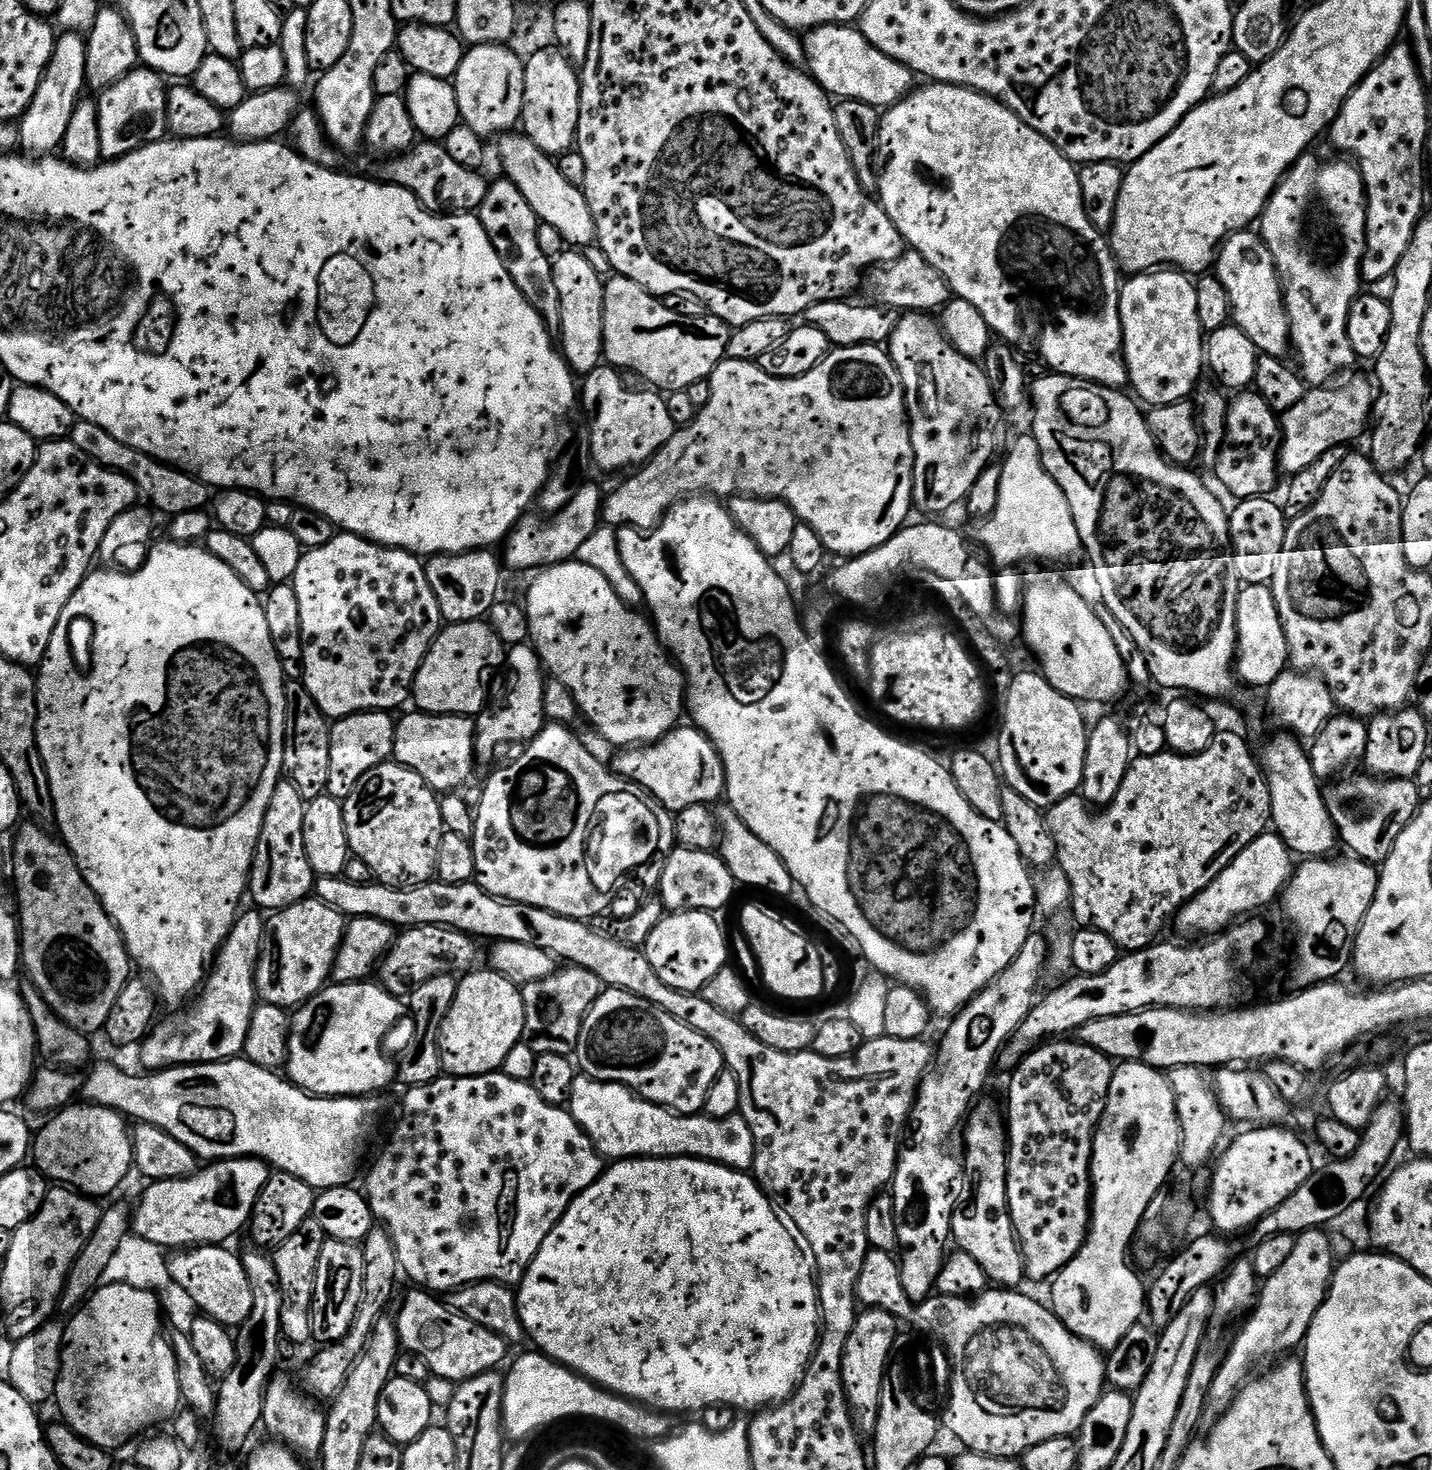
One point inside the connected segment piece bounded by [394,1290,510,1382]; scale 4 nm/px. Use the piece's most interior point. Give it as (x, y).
(455, 1347)

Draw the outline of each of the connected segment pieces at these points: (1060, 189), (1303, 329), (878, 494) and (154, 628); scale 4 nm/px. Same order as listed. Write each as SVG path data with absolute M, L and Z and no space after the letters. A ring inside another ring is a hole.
M928 82L923 85L925 88L917 87L899 100L897 104L892 105L880 117L880 142L878 145L878 156L882 161L882 167L878 172L878 199L880 205L886 210L886 214L890 214L890 222L894 222L894 226L898 226L898 230L902 234L905 245L911 251L922 254L922 258L926 258L926 262L930 262L930 266L934 266L934 270L938 270L938 274L942 274L942 278L947 282L948 287L952 289L952 295L957 300L965 300L970 302L970 306L974 306L974 310L978 310L978 314L982 314L982 318L988 323L989 333L996 332L1001 341L1013 342L1024 332L1024 311L1028 307L1032 307L1034 311L1040 315L1040 356L1049 364L1053 373L1062 376L1073 376L1079 380L1088 380L1092 384L1101 384L1107 388L1123 389L1128 384L1128 367L1124 361L1124 335L1122 334L1122 322L1120 321L1120 286L1122 283L1122 272L1116 262L1116 257L1112 255L1111 243L1106 239L1105 233L1098 231L1090 222L1090 218L1084 209L1082 202L1082 186L1080 185L1080 173L1077 165L1068 160L1056 147L1048 141L1042 134L1038 134L1038 130L1034 130L1030 126L1026 126L1026 122L1022 122L1022 118L1018 118L1018 114L1014 114L1007 106L995 100L993 96L987 96L981 92L976 92L972 88L963 88L962 86L954 86L953 84L937 84Z
M1312 155L1299 156L1280 179L1280 185L1260 215L1258 234L1266 242L1280 276L1288 311L1290 344L1295 351L1296 348L1300 351L1300 360L1304 363L1302 375L1309 385L1324 386L1358 364L1354 346L1350 346L1350 334L1346 334L1346 322L1350 318L1350 306L1362 292L1360 271L1368 250L1368 191L1355 163L1344 158L1319 160Z
M859 344L849 348L833 347L814 370L802 374L798 378L774 378L760 368L759 363L751 360L724 359L712 371L708 380L710 386L710 402L697 411L696 417L683 425L672 435L670 442L662 446L652 455L651 460L639 470L633 471L629 480L624 480L612 493L602 500L602 520L607 527L621 529L625 526L651 530L660 525L660 520L677 500L697 494L707 494L713 498L731 498L737 496L759 496L762 500L781 500L794 510L797 521L809 524L822 538L825 549L829 553L837 552L840 558L861 556L878 546L882 546L892 535L909 523L908 511L913 511L912 479L914 478L914 446L912 445L912 427L908 425L908 405L904 402L902 378L894 366L887 351L879 344Z
M153 543L147 549L149 552L144 565L136 573L93 570L84 579L82 586L74 590L66 616L69 621L92 620L92 630L97 636L94 640L96 656L88 676L83 676L76 669L66 629L58 627L54 630L36 676L36 741L50 782L54 824L60 827L59 839L72 851L82 878L86 878L90 890L94 890L100 899L106 914L118 926L133 965L139 971L141 968L149 972L144 974L150 977L163 1003L165 1000L168 1004L183 1005L199 993L224 939L236 924L242 908L240 899L245 899L248 890L248 876L252 872L258 834L262 830L270 798L274 798L274 790L284 770L286 677L282 662L274 650L270 626L266 623L264 605L258 593L250 590L250 586L246 586L246 582L242 582L242 578L238 578L238 574L234 574L226 562L218 562L218 558L214 558L207 548L194 544L167 543Z

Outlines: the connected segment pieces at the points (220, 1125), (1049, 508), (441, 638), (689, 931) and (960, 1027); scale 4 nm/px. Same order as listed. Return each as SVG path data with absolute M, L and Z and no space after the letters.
M246 1058L235 1060L223 1060L217 1064L182 1064L179 1068L161 1068L149 1071L148 1076L135 1076L132 1072L127 1072L124 1068L119 1068L116 1064L104 1060L101 1064L91 1065L92 1073L86 1076L86 1087L82 1096L87 1103L97 1104L103 1108L112 1108L121 1116L129 1118L134 1122L141 1122L158 1126L170 1138L178 1138L182 1146L186 1146L201 1161L215 1162L218 1160L237 1160L240 1156L254 1156L257 1160L263 1160L265 1164L271 1166L277 1172L294 1174L294 1178L302 1178L312 1188L323 1190L325 1188L343 1188L349 1183L348 1180L356 1172L356 1167L360 1164L360 1155L364 1152L364 1147L368 1144L368 1139L372 1136L372 1131L376 1128L376 1119L380 1116L380 1104L371 1095L367 1096L314 1096L297 1088L295 1084L289 1082L283 1075L277 1074L273 1069L263 1068Z
M1025 434L1018 437L1009 446L1008 457L999 467L1001 484L998 486L997 506L991 516L979 525L980 544L988 551L987 559L996 566L1020 566L1016 564L1023 560L1064 560L1076 551L1079 553L1082 545L1078 526L1074 526L1074 514L1070 514L1070 502L1066 502L1066 494L1062 494L1062 486L1058 486L1058 482L1050 478L1035 436Z
M475 620L474 622L466 622L465 624L448 624L441 627L440 632L436 635L436 640L430 646L430 650L426 654L426 658L422 662L422 666L418 670L416 675L416 683L414 685L414 704L415 707L421 712L428 712L431 716L467 716L469 718L475 718L485 711L488 700L488 683L492 680L492 675L496 672L496 667L503 665L506 660L506 648L501 643L501 640L491 624L484 620Z
M668 912L660 919L658 926L650 930L650 938L646 938L642 951L654 974L658 974L658 978L662 978L666 986L683 992L699 993L706 986L706 982L710 982L710 978L714 978L714 974L718 974L718 970L722 970L729 963L728 940L724 937L723 926L716 919L711 912Z
M1039 930L1033 931L1026 938L1022 950L1018 950L1014 962L1010 962L1010 966L1006 966L1006 970L1002 970L1002 974L998 974L994 982L987 984L969 1004L964 1005L960 1012L947 1021L948 1029L940 1040L940 1048L938 1044L935 1049L934 1063L924 1073L924 1080L916 1092L916 1100L912 1103L912 1112L908 1116L906 1135L900 1145L896 1172L890 1185L890 1195L894 1202L894 1222L898 1225L898 1259L902 1290L906 1290L907 1298L912 1299L915 1304L920 1305L936 1292L938 1274L942 1270L952 1240L952 1215L961 1203L960 1191L964 1188L966 1169L963 1159L957 1153L956 1156L952 1153L948 1143L951 1142L952 1135L955 1132L957 1135L958 1129L967 1121L969 1112L977 1103L976 1095L987 1086L992 1064L994 1068L1005 1044L1018 1030L1018 1026L1026 1022L1032 1005L1036 1003L1036 987L1039 986L1040 980L1042 984L1042 977L1046 972L1048 949L1049 937L1045 933L1043 936Z

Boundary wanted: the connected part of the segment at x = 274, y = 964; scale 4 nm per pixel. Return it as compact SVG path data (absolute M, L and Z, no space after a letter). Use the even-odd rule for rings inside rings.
M319 898L273 911L266 920L270 942L264 944L260 959L256 961L257 997L265 1004L285 1010L295 1010L313 1000L329 983L345 923L343 913Z

